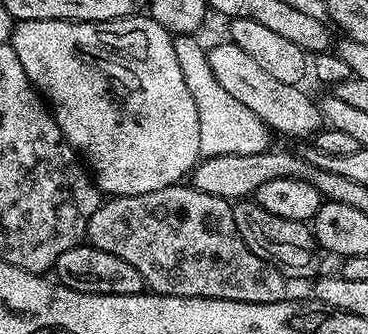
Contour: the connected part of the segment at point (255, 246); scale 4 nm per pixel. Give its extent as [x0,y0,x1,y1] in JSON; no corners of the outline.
[234,198,321,281]

